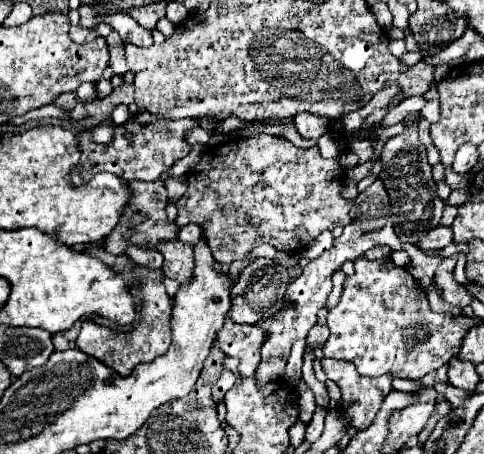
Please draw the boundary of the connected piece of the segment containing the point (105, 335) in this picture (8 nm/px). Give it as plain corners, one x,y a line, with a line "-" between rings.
136,266
134,272
136,272
136,276
140,280
138,296
142,298
142,318
134,326
134,330
130,330
126,334
120,334
120,332
114,332
110,328
98,326
92,320
84,320
82,328
80,328
80,334
78,334
78,340
76,340
76,346
84,354
100,360
102,364
106,364
108,368
112,368
120,376
130,376
130,372
138,364
152,362
154,358
166,354
168,348
170,348
170,344
172,344
172,334
170,334
172,300
166,294
166,288
162,284
162,276
164,276
162,270
150,270
146,266

